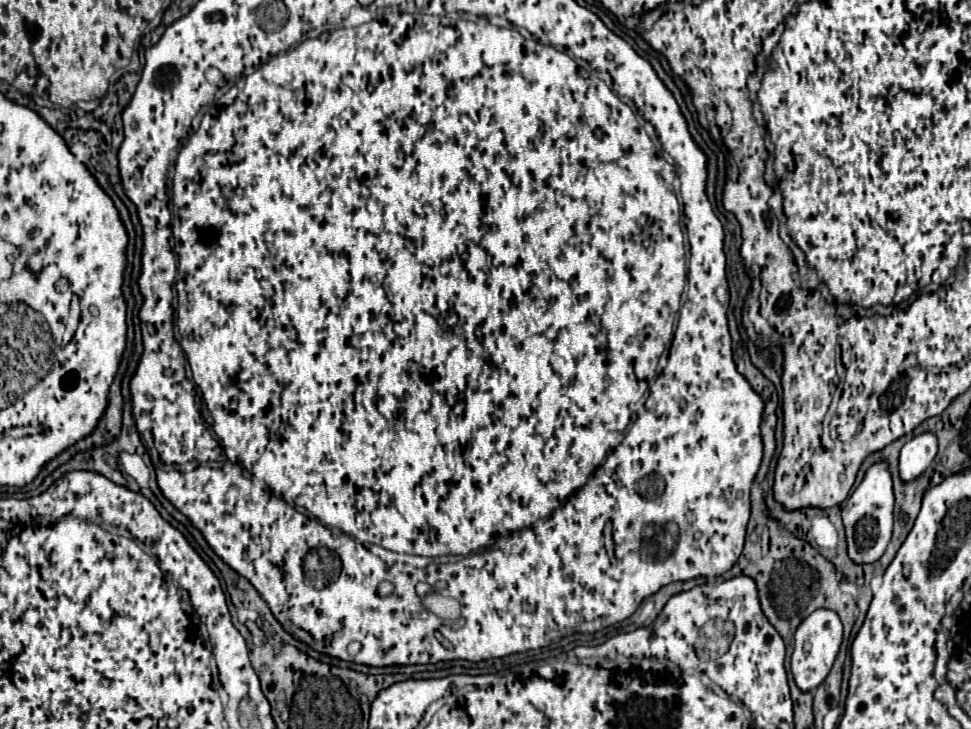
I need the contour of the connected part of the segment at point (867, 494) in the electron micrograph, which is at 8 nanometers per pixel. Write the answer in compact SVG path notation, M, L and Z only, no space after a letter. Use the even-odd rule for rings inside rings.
M879 460L873 466L869 466L863 482L849 496L847 506L843 510L847 550L853 562L869 564L883 556L893 532L893 506L895 506L895 492L893 492L893 480L891 480L891 466L887 460Z

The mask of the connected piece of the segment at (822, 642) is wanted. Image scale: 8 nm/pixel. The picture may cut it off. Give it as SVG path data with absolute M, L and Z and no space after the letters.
M815 610L815 614L809 614L799 624L799 630L795 632L795 650L791 656L791 672L793 672L797 686L803 692L817 688L825 680L825 676L829 674L829 670L835 662L841 640L843 640L843 626L841 626L839 616L833 610Z

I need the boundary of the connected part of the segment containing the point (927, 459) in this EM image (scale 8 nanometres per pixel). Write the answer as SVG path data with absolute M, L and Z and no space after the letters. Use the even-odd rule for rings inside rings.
M923 432L911 438L899 456L899 476L903 482L915 480L937 456L937 438L931 432Z

